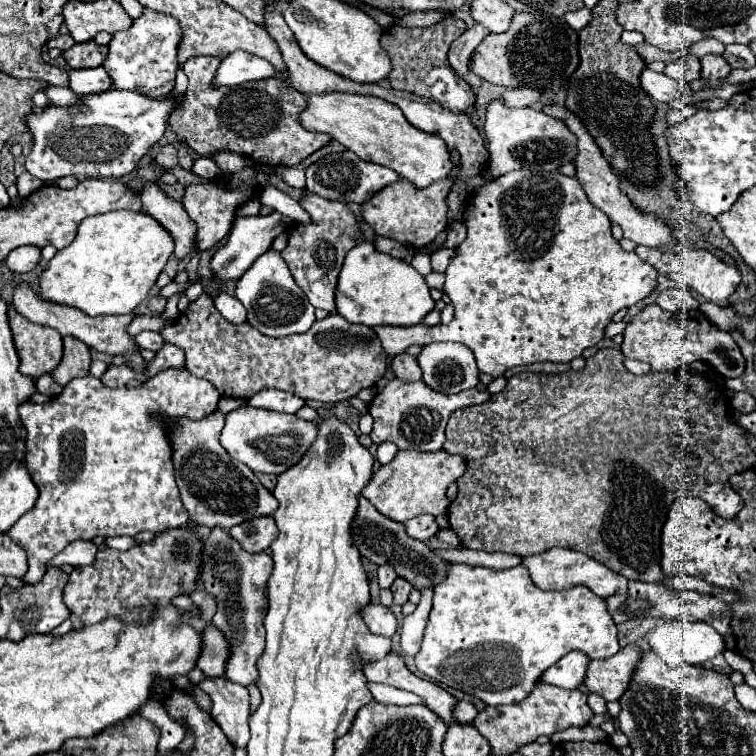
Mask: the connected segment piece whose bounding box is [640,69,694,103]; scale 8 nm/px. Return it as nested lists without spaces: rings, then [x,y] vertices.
[[[644,69],[640,83],[644,85],[648,95],[656,103],[670,103],[670,101],[680,99],[684,95],[694,95],[694,91],[690,91],[684,83],[678,83],[678,81],[666,77],[664,73],[656,73],[656,71],[650,71],[650,69]]]

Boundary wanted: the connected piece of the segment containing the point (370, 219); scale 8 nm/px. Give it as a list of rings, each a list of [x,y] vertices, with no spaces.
[[[404,179],[396,181],[392,185],[386,185],[382,191],[378,191],[366,203],[360,205],[362,219],[376,231],[376,235],[396,239],[414,249],[424,249],[440,233],[444,233],[448,229],[446,199],[448,199],[448,193],[452,191],[452,185],[454,185],[452,179],[438,179],[432,185],[418,189],[410,181],[404,181]]]

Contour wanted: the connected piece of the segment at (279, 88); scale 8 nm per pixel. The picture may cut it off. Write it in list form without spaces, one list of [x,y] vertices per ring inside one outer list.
[[[192,57],[182,69],[188,75],[188,91],[180,107],[172,111],[168,123],[176,135],[202,157],[220,151],[240,153],[254,163],[270,167],[294,167],[310,153],[324,147],[330,137],[310,133],[298,123],[298,115],[306,105],[306,97],[290,89],[282,77],[244,83],[238,87],[216,87],[212,79],[220,67],[218,57]]]

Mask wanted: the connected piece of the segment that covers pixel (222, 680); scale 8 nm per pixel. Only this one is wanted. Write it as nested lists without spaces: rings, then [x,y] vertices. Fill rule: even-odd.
[[[206,677],[198,683],[210,701],[212,709],[210,715],[224,731],[228,741],[236,749],[244,749],[250,739],[248,731],[248,717],[250,717],[250,695],[244,685],[232,683],[226,677]]]

